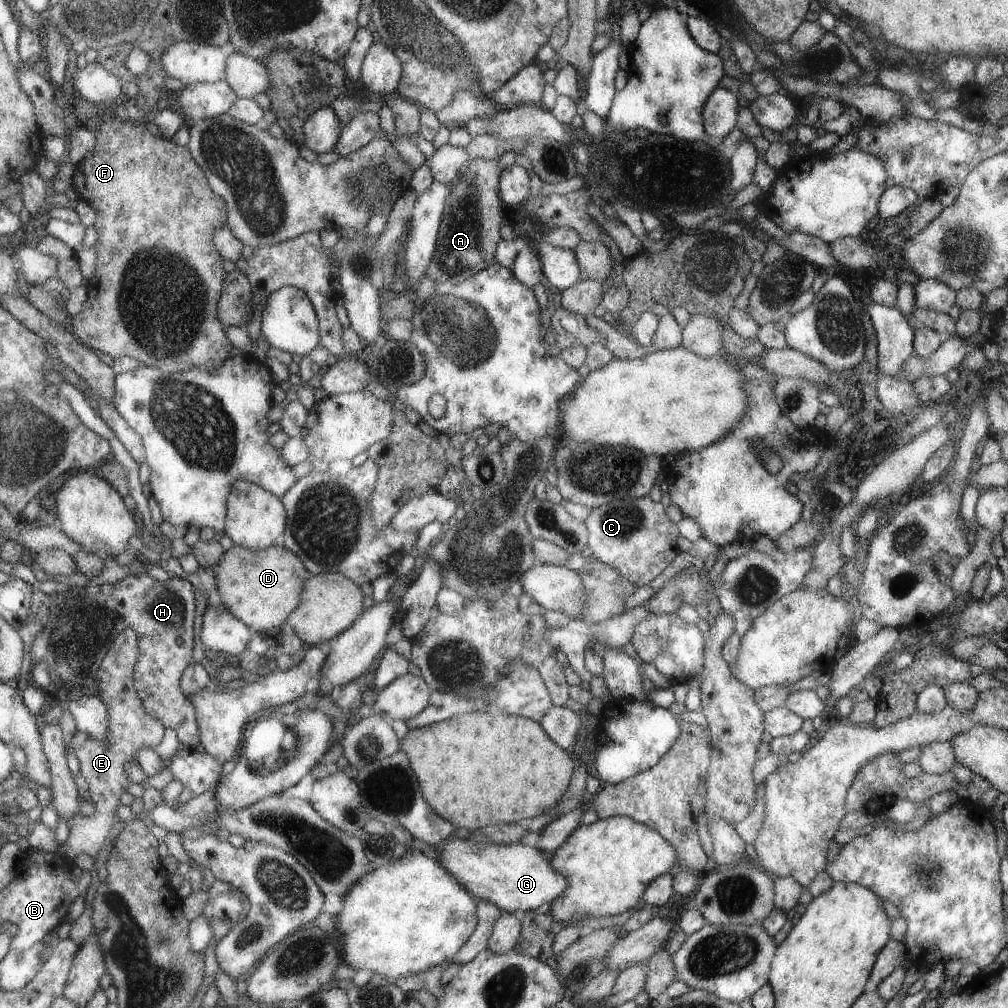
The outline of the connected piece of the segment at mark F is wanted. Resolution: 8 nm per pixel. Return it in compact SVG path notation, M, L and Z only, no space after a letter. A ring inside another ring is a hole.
M114 117L111 122L102 123L97 132L97 147L95 152L89 153L79 164L73 174L72 188L77 192L79 200L87 201L99 210L99 218L94 228L98 233L95 244L97 254L95 274L89 278L88 299L83 312L69 318L68 328L74 335L86 345L99 352L108 354L113 359L122 356L133 357L139 360L141 365L157 367L165 372L187 370L192 367L205 367L215 370L225 364L226 360L235 352L232 342L229 340L227 328L221 322L218 313L218 304L225 288L225 278L228 272L223 268L223 259L217 246L213 244L213 232L220 226L227 225L228 206L224 198L221 198L209 184L207 174L203 172L200 164L193 158L188 146L179 146L177 142L165 140L154 136L145 127L144 121ZM153 342L169 342L167 346L159 346L157 356L153 356Z

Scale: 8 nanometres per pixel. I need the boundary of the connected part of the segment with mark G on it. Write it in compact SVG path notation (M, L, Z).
M578 806L567 814L561 814L549 822L539 836L524 842L469 844L468 839L452 837L438 846L437 858L444 864L445 870L456 876L477 901L491 902L503 912L524 913L535 910L541 904L551 903L567 886L565 877L551 868L548 855L553 854L580 825L581 812Z

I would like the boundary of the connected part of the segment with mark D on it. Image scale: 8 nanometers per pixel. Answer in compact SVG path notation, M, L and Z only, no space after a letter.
M281 543L266 548L264 551L254 551L252 548L233 544L219 564L213 567L213 572L216 579L215 590L223 606L227 606L229 612L237 620L241 620L255 633L265 634L279 632L289 616L301 606L305 584L310 577L301 557L283 547Z

